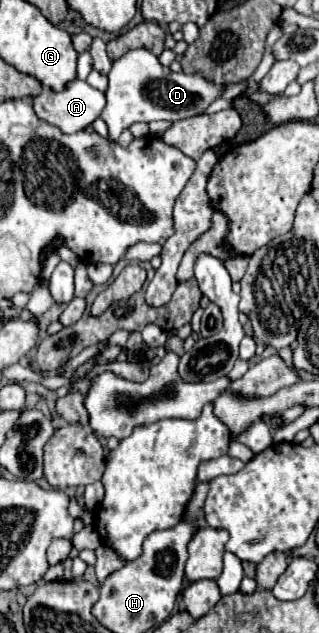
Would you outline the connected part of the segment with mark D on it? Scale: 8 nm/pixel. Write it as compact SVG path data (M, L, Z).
M130 50L122 58L112 62L112 70L108 74L106 88L106 106L100 118L108 124L109 138L117 142L122 130L132 126L134 122L152 122L152 120L182 120L188 116L196 116L208 108L220 94L222 86L208 84L202 76L176 74L170 68L158 62L158 58L146 50Z

